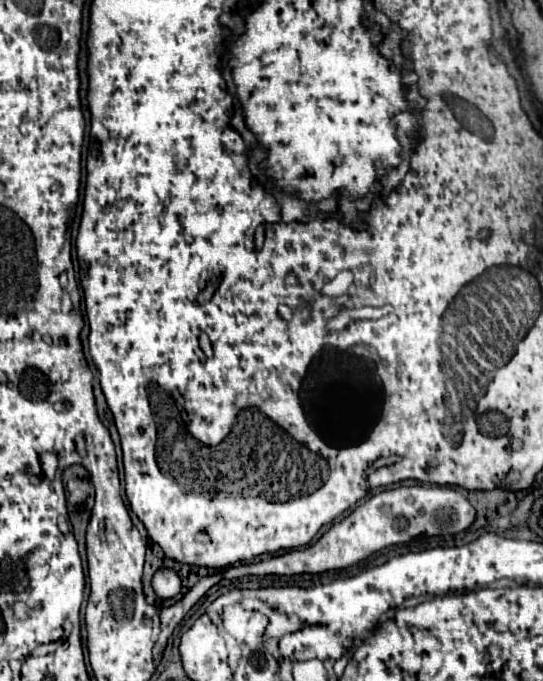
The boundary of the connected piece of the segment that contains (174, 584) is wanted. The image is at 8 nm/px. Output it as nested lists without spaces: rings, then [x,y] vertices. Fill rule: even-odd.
[[[158,569],[154,573],[154,577],[152,577],[152,587],[154,587],[158,597],[168,599],[168,597],[174,597],[174,595],[180,593],[182,581],[180,581],[176,571],[172,571],[172,569]]]

